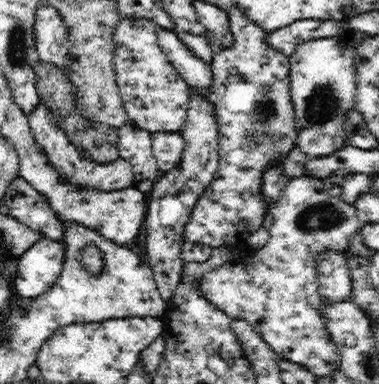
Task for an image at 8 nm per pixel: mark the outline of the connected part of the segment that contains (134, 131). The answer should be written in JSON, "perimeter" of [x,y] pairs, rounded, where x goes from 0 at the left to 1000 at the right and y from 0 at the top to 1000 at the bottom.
{"perimeter":[[[354,323],[309,336],[317,409],[343,422],[351,445],[346,490],[401,487],[420,471],[427,445],[417,440],[401,401],[401,349]]]}

